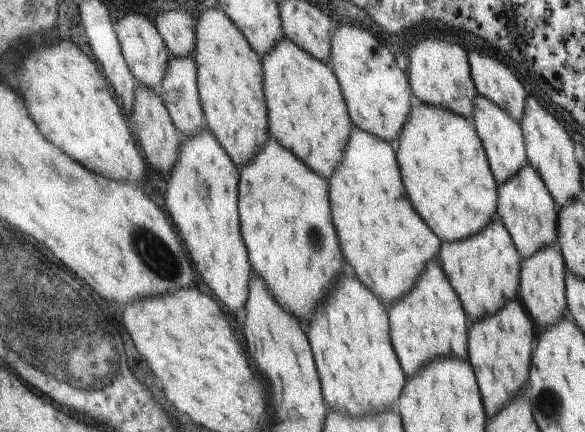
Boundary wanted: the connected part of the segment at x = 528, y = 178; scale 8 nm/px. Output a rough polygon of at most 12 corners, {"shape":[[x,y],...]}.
{"shape":[[540,173],[499,185],[500,220],[523,258],[559,242],[559,205]]}

